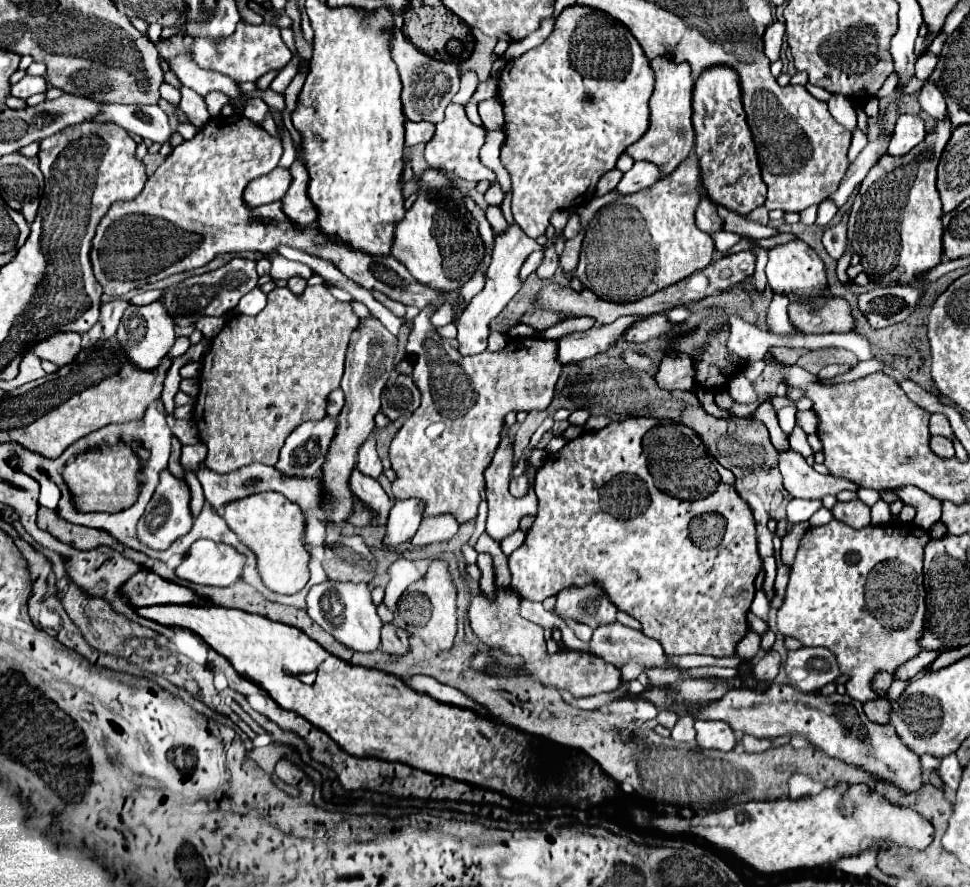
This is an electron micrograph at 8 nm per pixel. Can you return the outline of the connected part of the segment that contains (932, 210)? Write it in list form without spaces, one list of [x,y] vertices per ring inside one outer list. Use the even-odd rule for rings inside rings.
[[[937,121],[935,131],[931,131],[925,141],[917,147],[913,147],[907,155],[893,157],[885,155],[879,159],[877,165],[867,173],[863,179],[859,193],[855,195],[853,207],[849,211],[849,221],[847,221],[847,233],[849,233],[849,243],[853,245],[855,253],[861,257],[861,265],[865,273],[877,281],[883,283],[913,283],[915,275],[935,267],[941,263],[941,199],[935,187],[937,179],[937,163],[941,157],[941,151],[945,149],[949,137],[951,137],[951,121]]]

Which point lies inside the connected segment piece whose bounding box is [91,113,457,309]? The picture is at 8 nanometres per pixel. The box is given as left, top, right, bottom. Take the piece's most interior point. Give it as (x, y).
(191, 209)

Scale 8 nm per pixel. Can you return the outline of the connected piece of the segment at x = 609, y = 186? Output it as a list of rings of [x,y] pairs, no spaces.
[[[611,169],[611,171],[607,171],[607,173],[599,179],[597,189],[595,189],[595,195],[597,195],[597,197],[601,197],[601,195],[605,195],[605,193],[613,191],[613,189],[617,187],[617,183],[621,181],[621,177],[623,177],[623,173],[621,173],[619,169]]]

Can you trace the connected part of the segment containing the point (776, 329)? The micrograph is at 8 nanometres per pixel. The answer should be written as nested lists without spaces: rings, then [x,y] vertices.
[[[781,295],[773,297],[773,301],[767,309],[767,331],[769,333],[777,333],[777,335],[795,335],[797,333],[797,329],[789,321],[787,305],[789,305],[787,297],[781,297]]]

